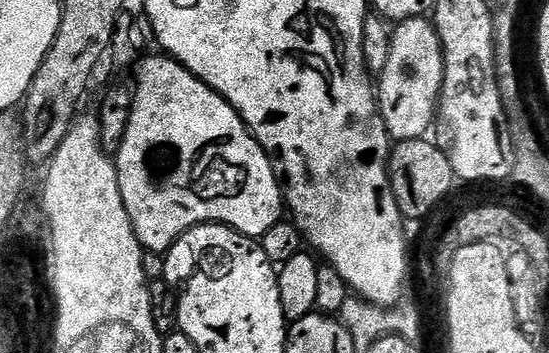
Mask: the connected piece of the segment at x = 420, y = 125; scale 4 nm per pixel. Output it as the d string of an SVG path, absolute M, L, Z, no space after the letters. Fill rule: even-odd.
M425 17L400 22L396 29L392 34L392 49L386 70L379 78L379 108L386 123L401 121L406 113L409 125L403 126L398 133L396 130L396 140L416 141L424 138L434 124L435 106L441 93L444 51L436 29Z

